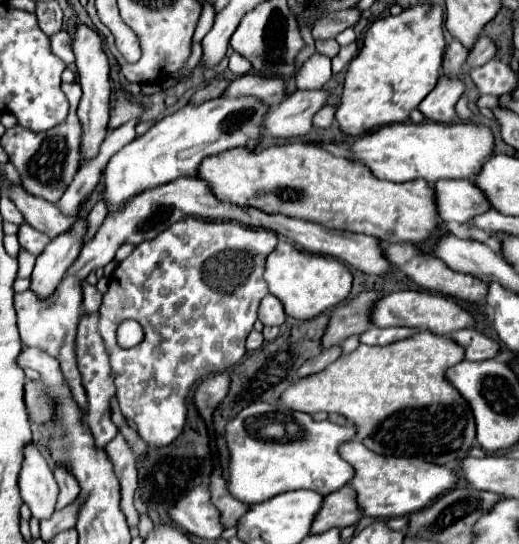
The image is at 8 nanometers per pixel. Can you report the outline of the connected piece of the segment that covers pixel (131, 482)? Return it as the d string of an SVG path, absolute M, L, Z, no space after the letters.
M117 435L107 447L105 447L107 457L113 463L115 475L119 477L121 483L121 511L127 517L129 527L135 527L139 523L139 513L133 507L133 495L137 489L137 465L135 465L135 453L125 441L123 435Z

